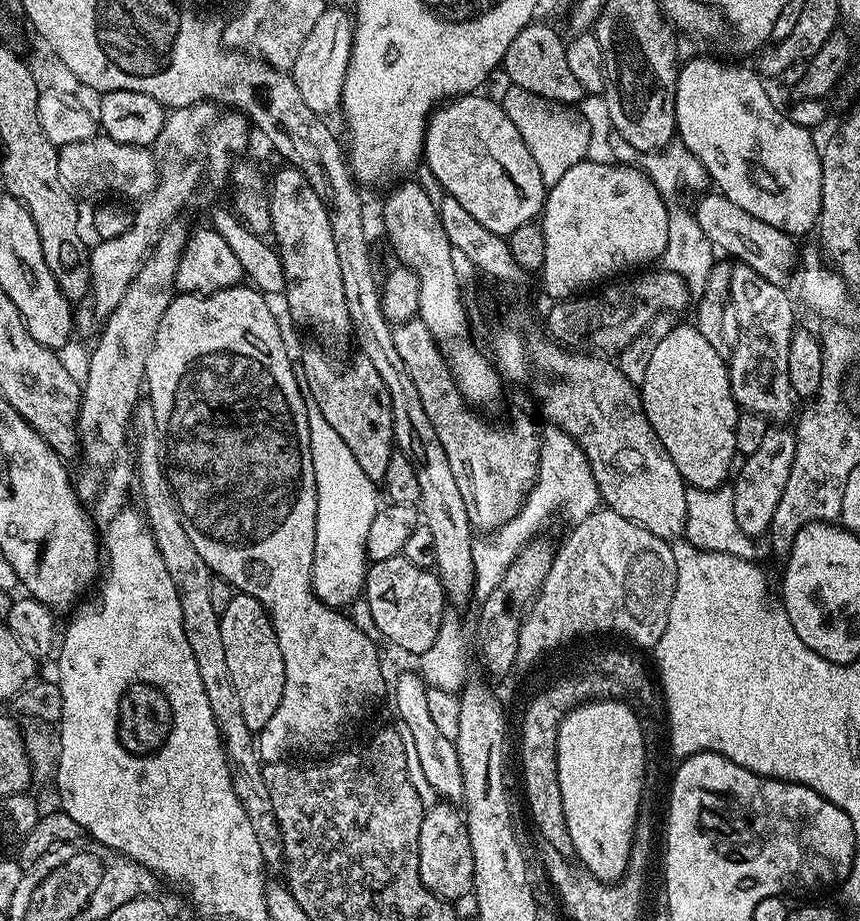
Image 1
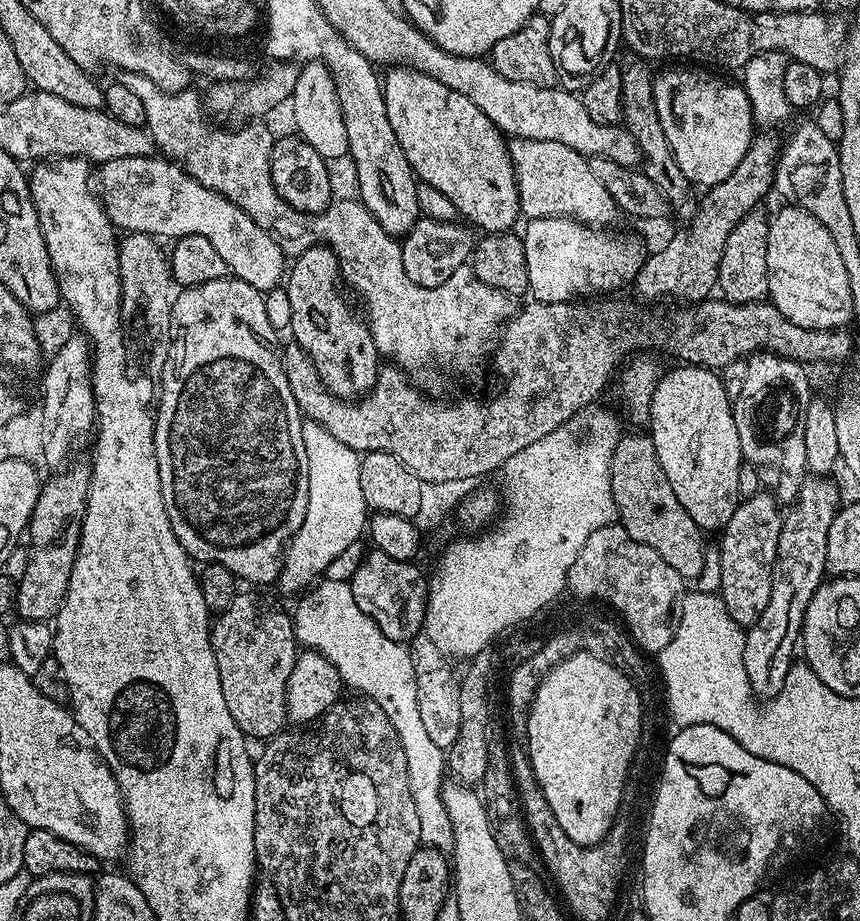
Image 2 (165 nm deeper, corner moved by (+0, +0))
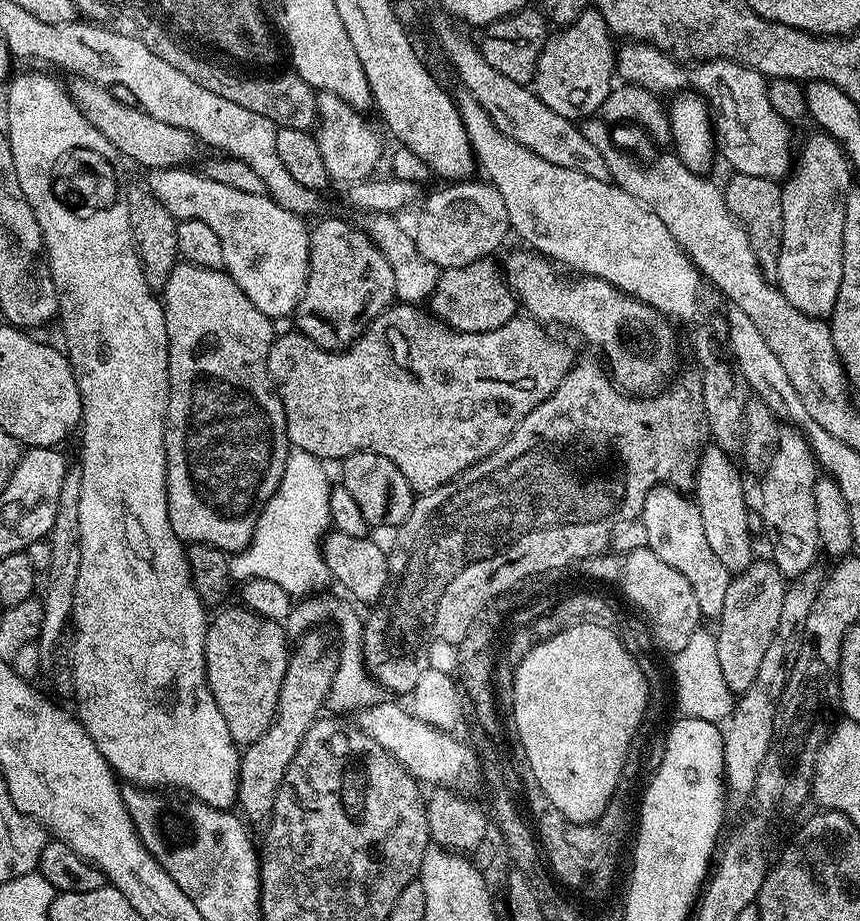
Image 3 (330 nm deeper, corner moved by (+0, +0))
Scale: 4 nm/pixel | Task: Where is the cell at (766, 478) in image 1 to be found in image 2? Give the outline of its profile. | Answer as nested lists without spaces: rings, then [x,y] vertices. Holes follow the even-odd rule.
[[[761,490],[749,500],[740,501],[734,514],[730,514],[730,522],[722,530],[718,545],[722,566],[718,595],[730,618],[734,618],[738,625],[756,624],[762,610],[766,610],[766,602],[770,602],[772,571],[778,554],[778,534],[783,525],[784,516],[776,497],[767,490]]]

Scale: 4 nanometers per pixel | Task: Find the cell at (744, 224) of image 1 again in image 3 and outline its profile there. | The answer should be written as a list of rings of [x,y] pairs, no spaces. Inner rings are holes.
[[[447,19],[440,20],[436,24],[436,40],[444,51],[456,76],[460,79],[459,85],[474,94],[478,106],[486,110],[490,116],[490,122],[506,134],[506,138],[512,138],[526,148],[538,154],[538,158],[546,158],[546,162],[554,162],[554,166],[566,166],[566,170],[578,170],[578,174],[586,174],[589,178],[608,180],[608,167],[594,150],[594,146],[584,137],[583,131],[573,121],[562,118],[562,114],[554,114],[546,102],[542,102],[531,87],[514,82],[514,78],[506,78],[506,74],[494,70],[490,62],[486,62],[479,47],[472,44],[456,28],[447,24]]]

